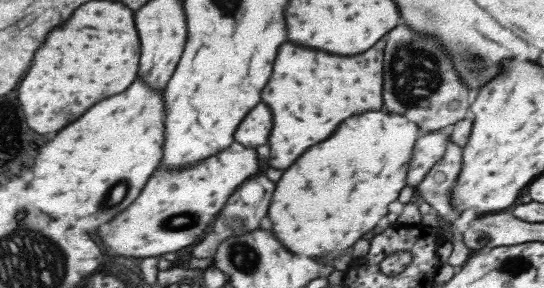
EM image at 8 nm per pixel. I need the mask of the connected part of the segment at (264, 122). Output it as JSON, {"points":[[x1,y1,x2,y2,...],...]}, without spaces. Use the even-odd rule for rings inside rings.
{"points":[[259,102,255,108,251,108,251,112,247,112,243,122,239,124,239,132,235,132,233,138,243,146,255,148,267,142,269,130,271,130,271,112,263,102]]}

